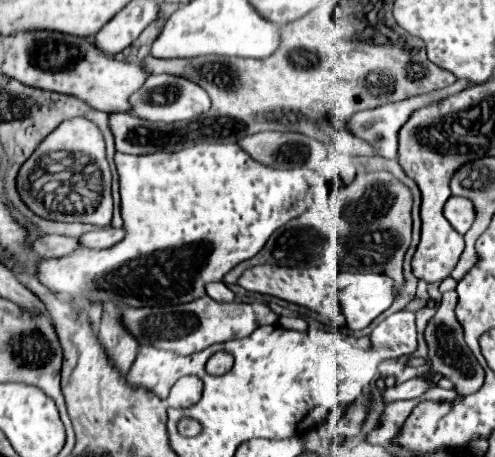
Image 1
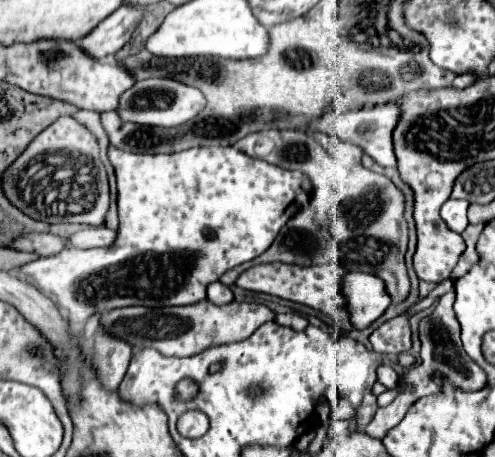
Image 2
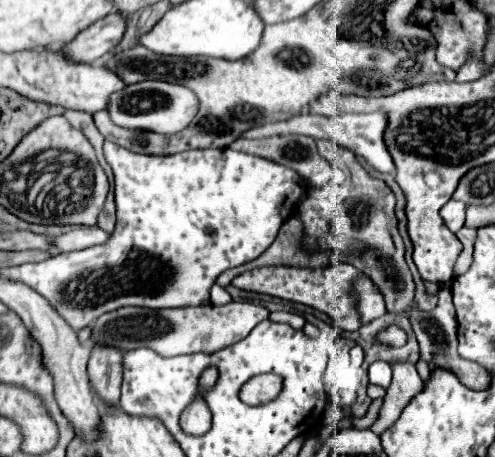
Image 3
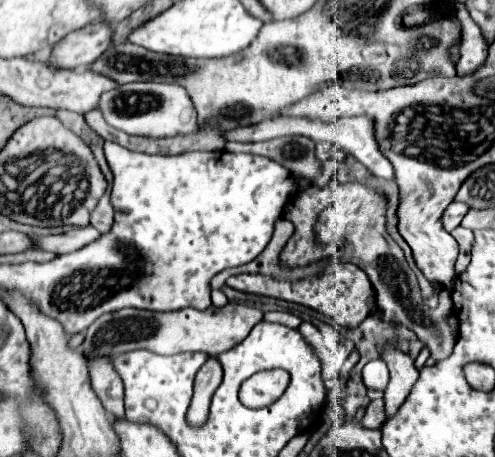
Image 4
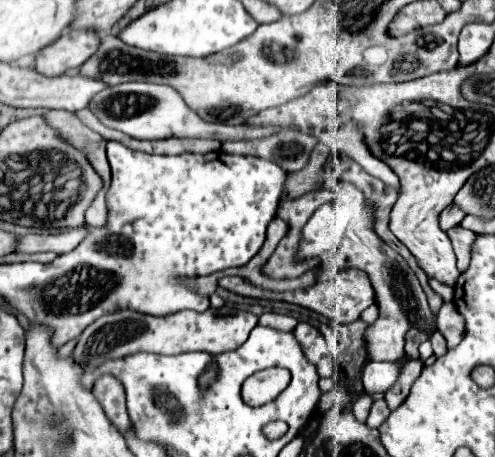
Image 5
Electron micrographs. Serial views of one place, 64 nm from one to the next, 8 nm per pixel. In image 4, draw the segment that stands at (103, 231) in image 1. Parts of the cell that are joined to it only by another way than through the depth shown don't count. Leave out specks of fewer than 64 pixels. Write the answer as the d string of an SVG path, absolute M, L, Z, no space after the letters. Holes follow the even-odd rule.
M84 226L84 228L70 228L62 234L56 236L40 236L36 240L36 246L54 254L66 254L66 252L74 252L80 250L82 246L90 244L92 240L98 240L102 234L92 228L92 226Z

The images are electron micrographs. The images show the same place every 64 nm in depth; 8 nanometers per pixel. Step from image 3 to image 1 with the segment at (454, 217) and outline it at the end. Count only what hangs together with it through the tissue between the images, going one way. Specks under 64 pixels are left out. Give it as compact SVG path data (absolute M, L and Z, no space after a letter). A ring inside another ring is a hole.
M450 196L446 206L444 206L444 216L446 216L446 220L452 224L452 228L456 232L466 234L468 228L474 224L476 210L474 210L474 204L468 198Z

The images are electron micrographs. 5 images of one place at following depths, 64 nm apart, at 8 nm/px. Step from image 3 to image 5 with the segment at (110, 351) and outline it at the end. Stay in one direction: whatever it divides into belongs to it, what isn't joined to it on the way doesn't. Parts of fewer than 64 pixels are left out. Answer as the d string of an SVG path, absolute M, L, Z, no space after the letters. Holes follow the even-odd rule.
M102 374L94 382L92 392L98 398L100 406L104 408L110 422L118 430L124 430L124 428L130 426L130 418L128 418L128 412L126 412L126 400L124 400L124 386L120 384L120 380L116 380L114 376Z

